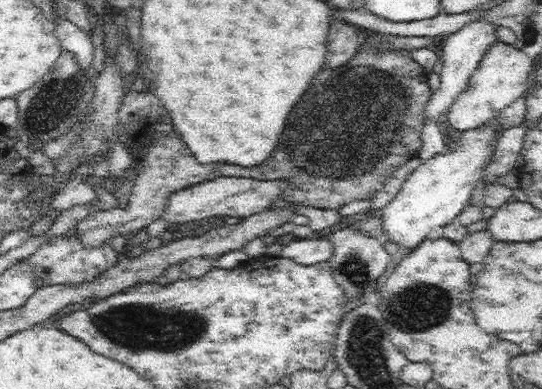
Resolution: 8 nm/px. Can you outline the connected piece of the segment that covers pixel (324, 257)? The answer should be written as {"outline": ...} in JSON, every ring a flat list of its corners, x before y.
{"outline":[[322,234,294,239,282,248,282,257,290,258,302,265,316,265,320,261,328,262,334,251,334,244]]}

